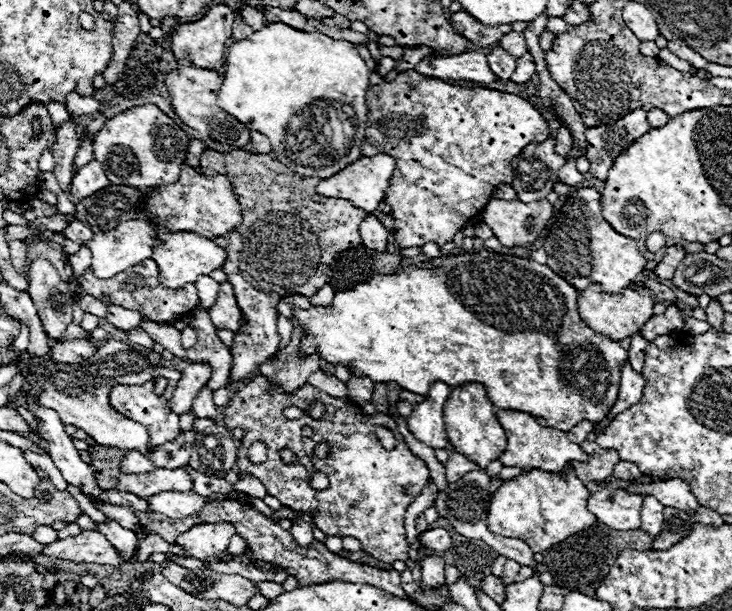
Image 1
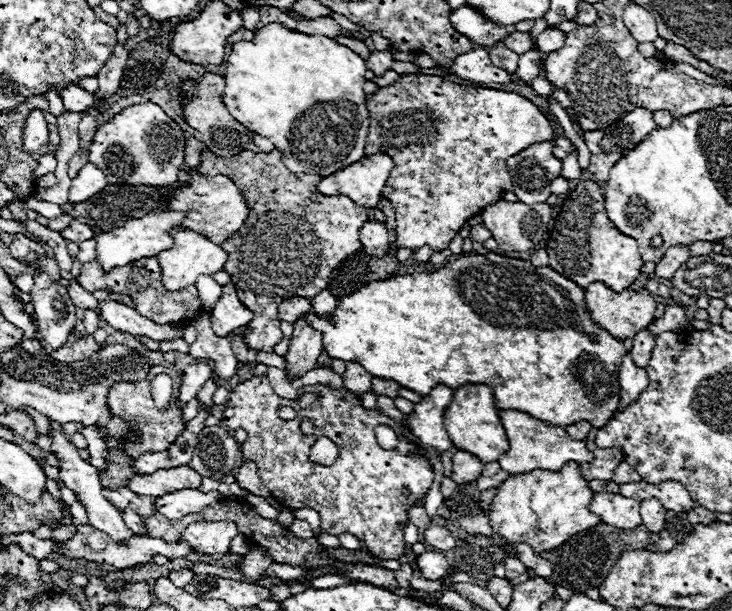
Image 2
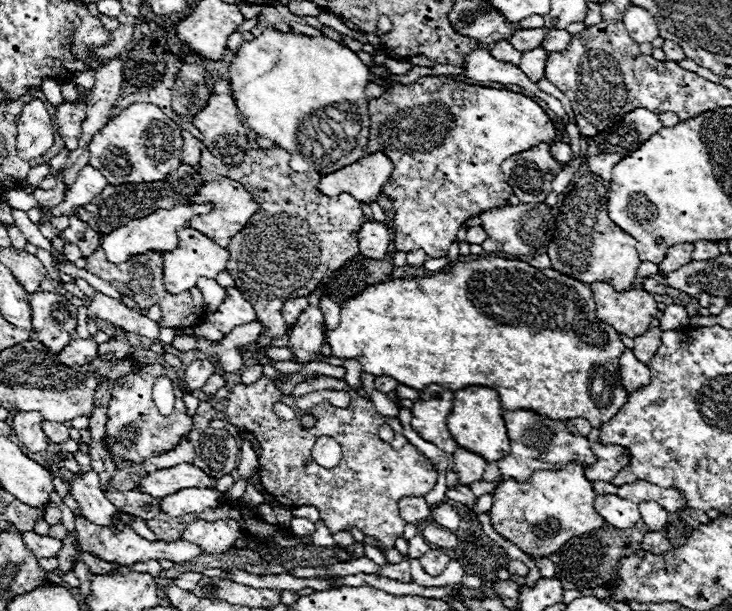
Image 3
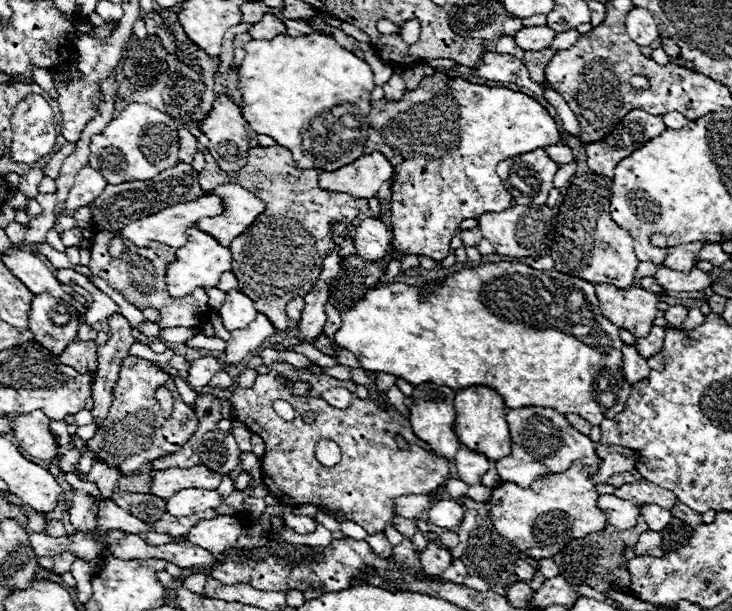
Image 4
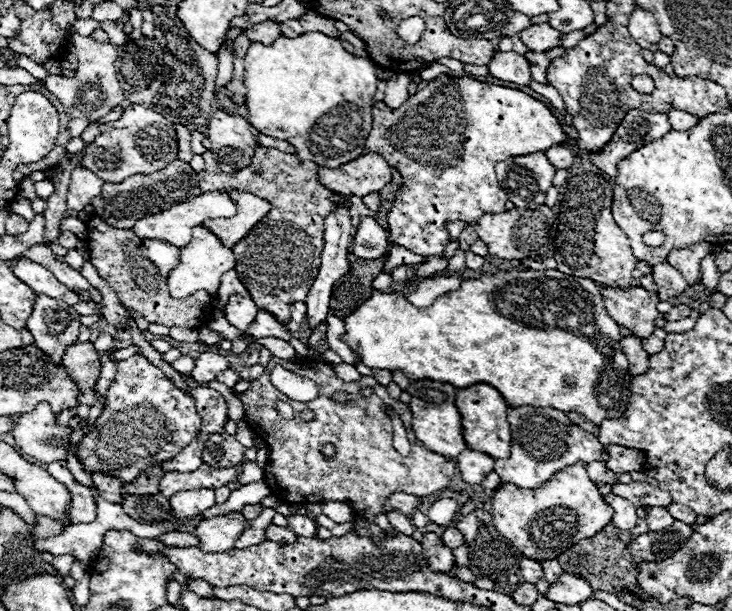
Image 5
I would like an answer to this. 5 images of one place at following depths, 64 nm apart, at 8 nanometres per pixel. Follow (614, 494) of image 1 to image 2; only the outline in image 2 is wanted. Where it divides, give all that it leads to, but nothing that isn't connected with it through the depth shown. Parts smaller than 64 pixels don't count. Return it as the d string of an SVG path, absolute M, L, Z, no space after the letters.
M600 492L594 494L590 510L602 518L602 522L616 526L620 530L628 530L638 526L640 520L640 504L632 498L624 498L620 494Z

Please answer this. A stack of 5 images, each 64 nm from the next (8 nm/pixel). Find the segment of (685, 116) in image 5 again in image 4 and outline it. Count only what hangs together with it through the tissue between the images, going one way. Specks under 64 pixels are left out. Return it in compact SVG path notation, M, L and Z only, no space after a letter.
M670 112L670 114L664 114L664 122L668 128L680 130L684 124L688 124L688 118L684 118L684 114L680 112Z

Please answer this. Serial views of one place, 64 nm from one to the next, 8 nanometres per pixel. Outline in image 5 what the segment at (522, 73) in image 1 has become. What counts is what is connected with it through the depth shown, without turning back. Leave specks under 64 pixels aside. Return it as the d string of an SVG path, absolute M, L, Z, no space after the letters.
M552 48L552 50L548 50L548 52L528 52L528 54L524 54L524 56L528 58L528 62L530 62L532 80L546 84L548 64L550 64L554 58L562 56L562 54L564 54L564 48Z

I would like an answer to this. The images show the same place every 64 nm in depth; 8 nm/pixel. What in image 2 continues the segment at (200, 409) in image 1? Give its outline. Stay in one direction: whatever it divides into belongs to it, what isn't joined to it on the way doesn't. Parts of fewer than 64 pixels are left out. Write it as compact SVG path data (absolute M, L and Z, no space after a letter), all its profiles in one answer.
M212 376L212 378L200 388L200 392L198 392L198 400L200 400L202 408L210 408L210 404L212 404L212 396L214 396L216 390L218 390L218 382L216 382L216 378Z

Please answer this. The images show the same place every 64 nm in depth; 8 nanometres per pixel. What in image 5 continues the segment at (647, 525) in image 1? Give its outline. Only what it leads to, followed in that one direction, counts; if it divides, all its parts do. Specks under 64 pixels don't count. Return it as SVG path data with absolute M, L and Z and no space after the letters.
M648 508L648 514L646 514L646 522L648 522L648 528L652 532L658 532L658 530L664 530L664 528L670 528L674 524L674 518L668 514L666 508Z

